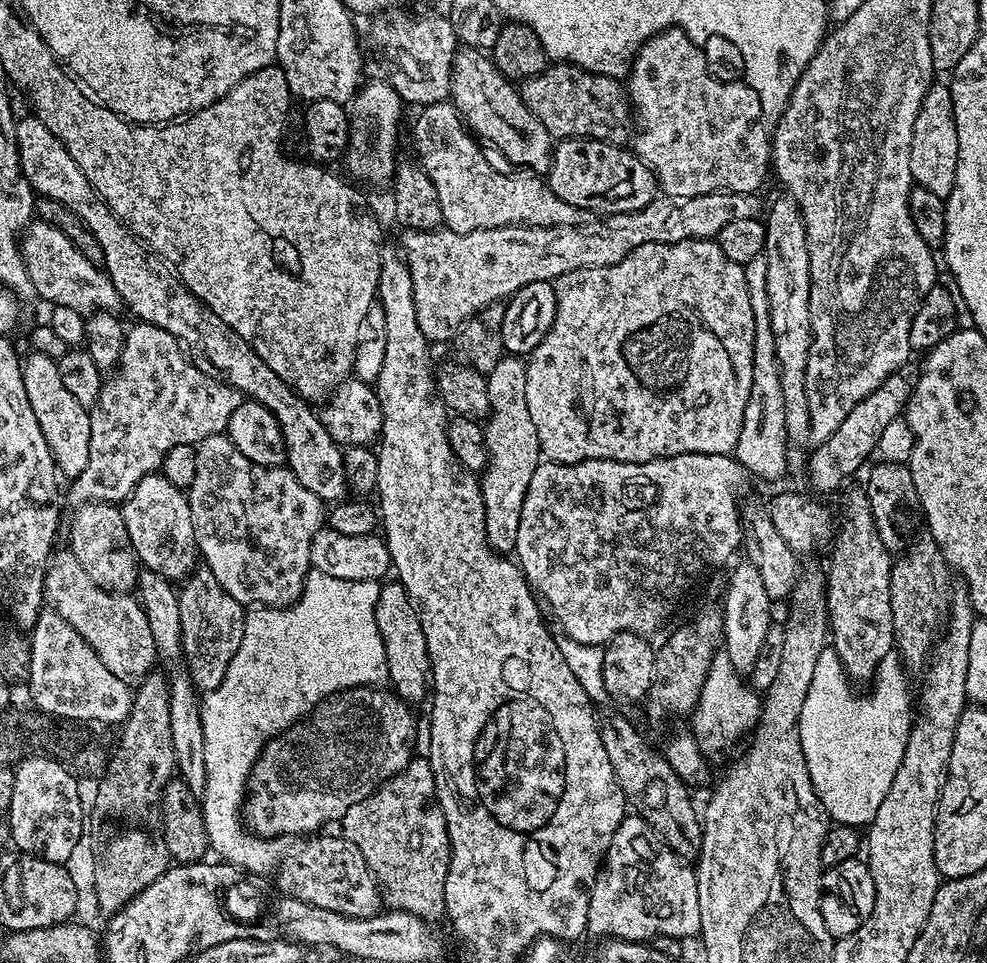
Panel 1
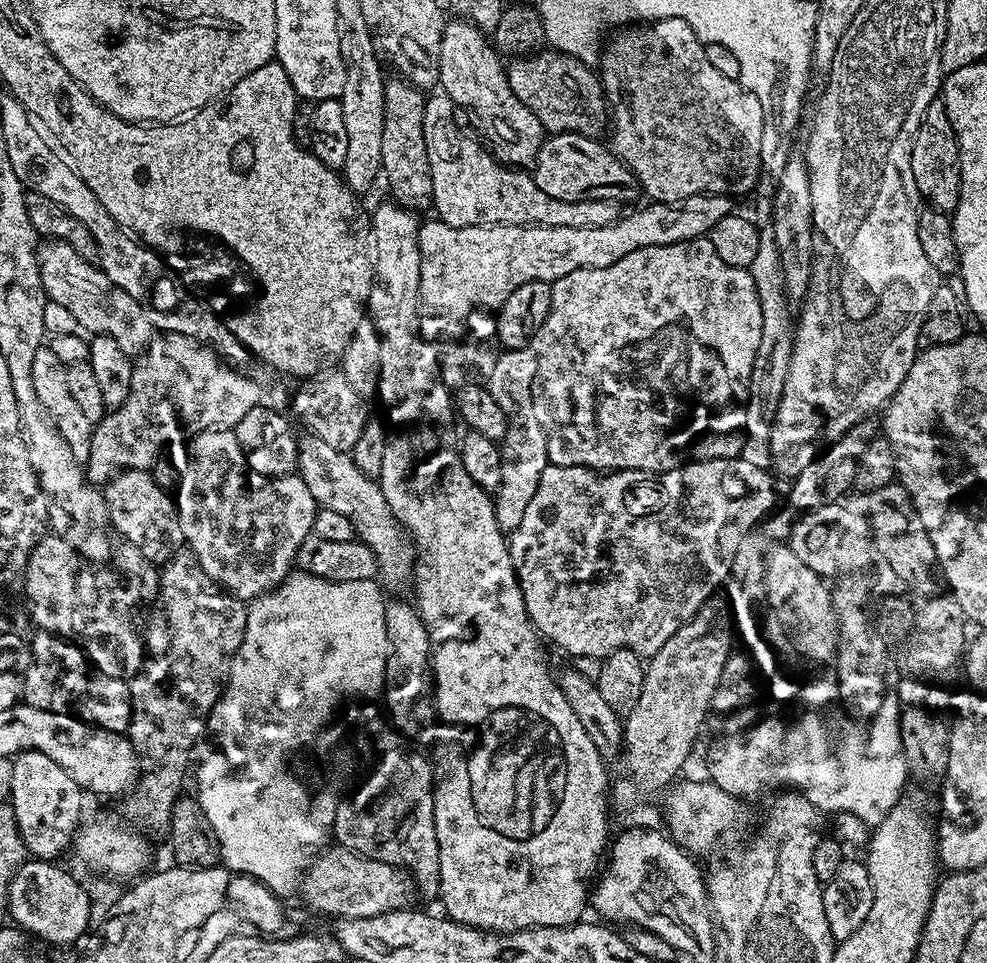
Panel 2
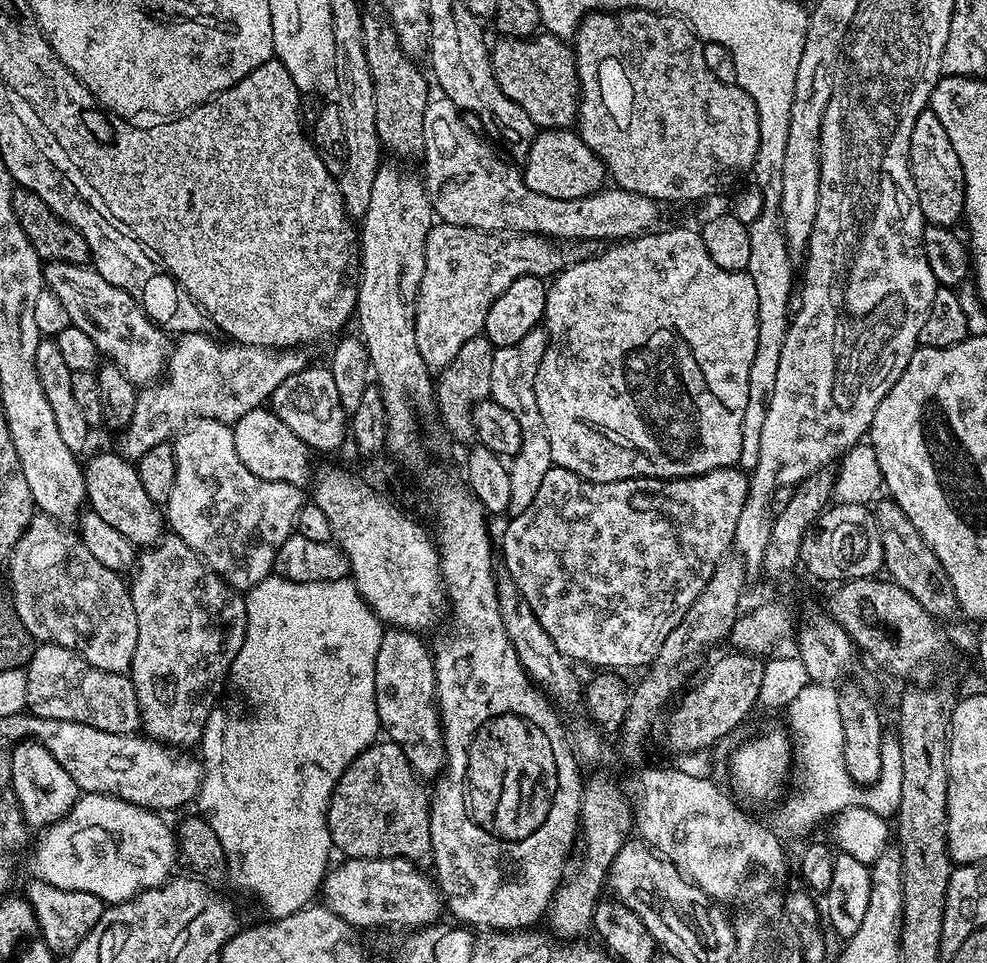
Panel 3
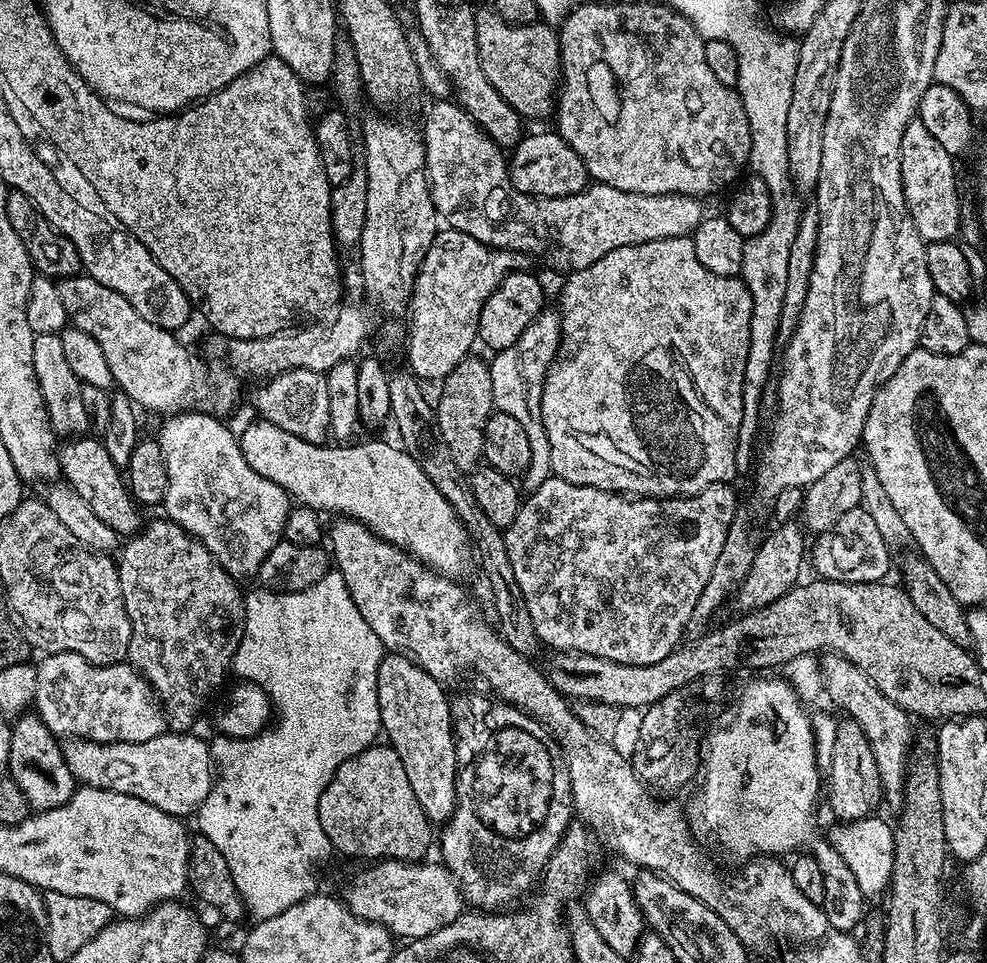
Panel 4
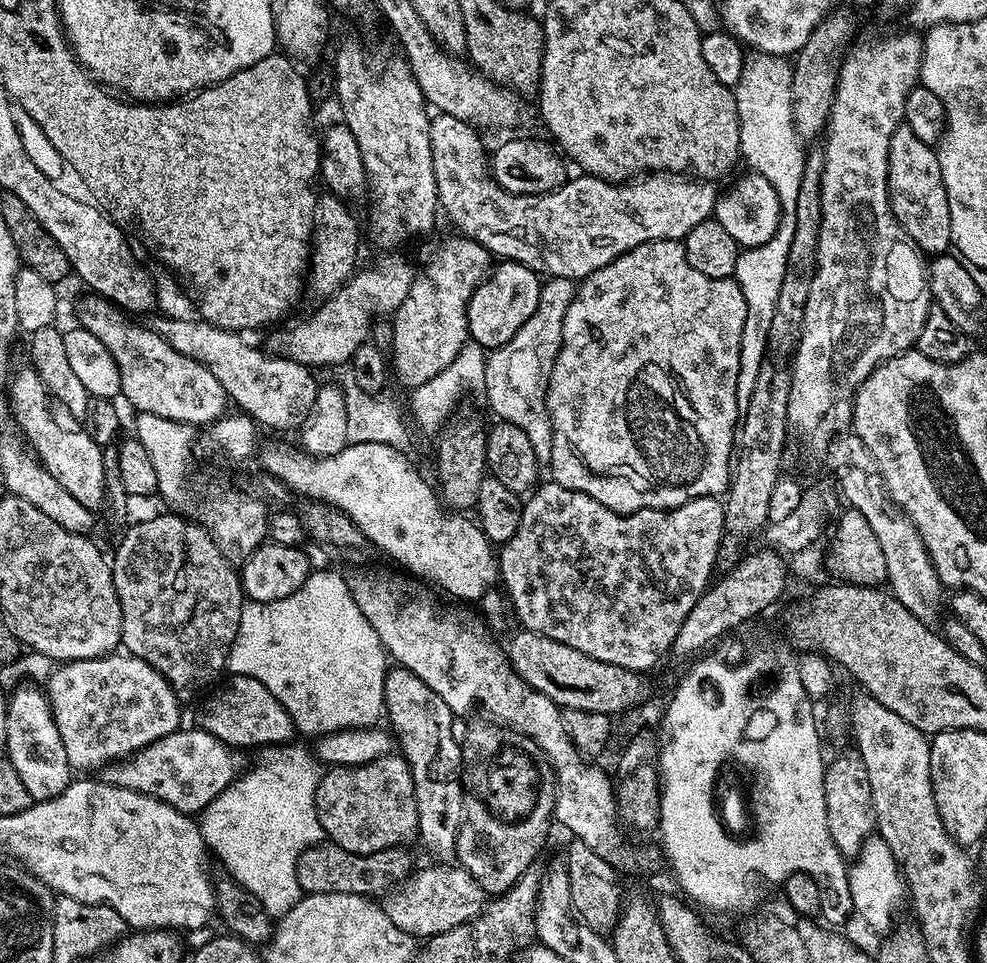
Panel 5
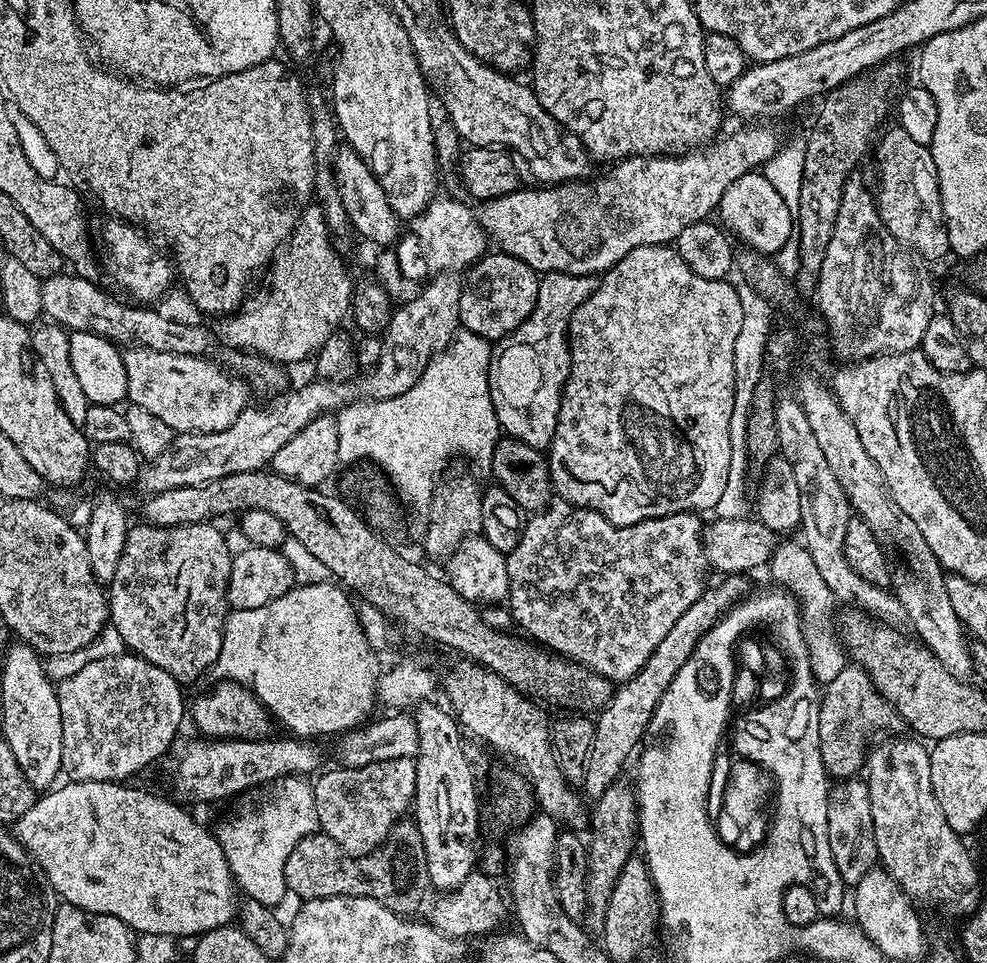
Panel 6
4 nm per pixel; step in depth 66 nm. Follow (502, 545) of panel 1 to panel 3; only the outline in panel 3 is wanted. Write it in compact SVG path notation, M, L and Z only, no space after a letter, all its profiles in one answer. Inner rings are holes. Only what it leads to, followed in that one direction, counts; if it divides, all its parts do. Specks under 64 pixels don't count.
M538 326L522 338L522 342L514 342L514 346L497 348L492 353L492 395L495 403L506 406L518 418L522 430L522 446L520 453L511 457L508 469L510 478L511 507L516 512L526 510L538 494L538 486L542 486L542 478L546 478L546 470L553 468L550 442L542 422L542 414L538 414L538 398L534 398L534 378L538 374L538 366L542 362L542 354L546 354L548 334Z

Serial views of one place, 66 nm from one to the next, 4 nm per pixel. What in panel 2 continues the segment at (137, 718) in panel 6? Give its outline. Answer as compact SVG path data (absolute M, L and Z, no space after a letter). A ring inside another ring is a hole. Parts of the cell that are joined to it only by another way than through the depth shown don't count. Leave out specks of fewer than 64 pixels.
M43 630L32 638L32 657L27 670L22 673L22 700L30 706L38 706L51 712L65 712L87 720L97 728L111 732L127 733L132 703L128 685L110 674L102 674L84 655L83 648L65 637Z

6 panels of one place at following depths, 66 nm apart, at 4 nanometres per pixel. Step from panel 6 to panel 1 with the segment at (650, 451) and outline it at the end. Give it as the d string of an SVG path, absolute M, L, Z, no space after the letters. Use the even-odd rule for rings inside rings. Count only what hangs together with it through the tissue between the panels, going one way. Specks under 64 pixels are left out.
M689 238L677 244L647 244L638 246L622 262L602 266L601 268L579 268L573 272L562 274L554 282L556 289L556 317L542 342L527 357L526 363L526 406L530 406L530 418L534 418L534 430L538 430L538 442L540 451L549 461L558 464L577 464L583 460L621 460L627 464L641 464L647 460L660 460L664 456L674 454L722 454L723 456L735 453L736 443L742 430L742 422L746 414L746 402L750 398L750 386L752 385L752 367L754 366L754 334L756 333L756 319L754 310L750 306L750 290L746 286L746 274L744 265L730 262L726 254L716 245L712 238Z

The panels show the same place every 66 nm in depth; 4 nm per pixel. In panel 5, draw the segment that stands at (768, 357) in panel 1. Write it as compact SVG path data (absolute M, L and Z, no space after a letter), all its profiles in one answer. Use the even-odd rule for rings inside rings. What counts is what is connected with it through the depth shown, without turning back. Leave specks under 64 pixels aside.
M780 208L780 225L777 232L768 242L757 248L745 248L738 258L736 284L742 290L742 298L746 298L746 323L742 325L742 346L740 347L740 365L738 366L738 406L743 410L750 402L750 394L754 391L754 382L758 379L758 370L762 370L762 354L766 354L766 337L770 334L770 321L774 319L774 310L778 310L778 294L782 290L782 278L786 278L786 258L790 258L790 242L794 242L794 220L796 212L788 212L788 208Z

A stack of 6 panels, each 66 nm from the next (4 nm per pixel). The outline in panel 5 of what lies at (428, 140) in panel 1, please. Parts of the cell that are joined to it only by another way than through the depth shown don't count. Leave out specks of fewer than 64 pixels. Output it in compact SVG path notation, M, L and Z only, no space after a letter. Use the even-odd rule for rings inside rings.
M443 114L433 115L431 121L430 150L434 158L436 198L443 215L445 212L452 219L453 224L462 231L459 233L462 233L467 239L476 240L487 252L492 253L493 257L503 258L504 260L516 260L544 278L557 276L558 278L566 278L573 282L585 280L590 274L594 274L594 270L602 270L602 266L614 262L614 258L618 258L622 254L634 250L634 246L642 246L646 242L654 242L655 240L683 241L684 236L690 234L690 230L694 230L694 226L698 226L698 222L709 220L715 210L716 199L718 197L717 185L706 180L693 178L688 174L644 174L639 178L633 178L627 182L613 182L611 180L603 180L597 176L576 174L576 177L573 175L571 178L566 179L564 184L560 188L557 188L556 191L543 192L540 196L516 196L512 192L507 192L502 186L498 186L495 180L492 179L490 175L490 160L486 152L484 156L484 144L480 141L481 133L473 125L462 122L453 116Z

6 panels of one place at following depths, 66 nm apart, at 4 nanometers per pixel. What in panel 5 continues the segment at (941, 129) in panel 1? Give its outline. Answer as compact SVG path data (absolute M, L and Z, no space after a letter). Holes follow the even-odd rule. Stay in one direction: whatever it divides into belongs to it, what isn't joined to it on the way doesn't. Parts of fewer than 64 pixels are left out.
M907 122L894 130L890 138L890 154L888 155L888 197L892 213L904 228L904 233L915 242L916 247L925 254L944 254L949 251L952 242L952 227L950 226L950 206L946 186L942 178L940 163L936 157L937 149L932 148L925 137L914 134Z

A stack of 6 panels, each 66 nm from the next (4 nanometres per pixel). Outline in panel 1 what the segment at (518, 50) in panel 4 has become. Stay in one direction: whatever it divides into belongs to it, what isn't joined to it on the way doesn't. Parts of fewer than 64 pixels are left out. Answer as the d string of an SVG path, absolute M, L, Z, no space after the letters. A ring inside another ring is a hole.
M553 63L545 68L540 76L532 76L519 85L520 97L524 105L532 111L534 118L546 126L546 130L557 141L591 138L606 140L613 144L623 145L628 136L628 120L630 124L630 97L625 85L615 76L601 76L599 72L587 72L577 64Z

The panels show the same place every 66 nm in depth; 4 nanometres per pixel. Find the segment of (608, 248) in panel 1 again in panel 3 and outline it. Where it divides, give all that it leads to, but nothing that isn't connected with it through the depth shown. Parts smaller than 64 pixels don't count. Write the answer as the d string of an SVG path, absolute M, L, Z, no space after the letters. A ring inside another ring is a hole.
M443 222L433 226L426 238L426 270L416 299L418 354L422 354L429 369L445 368L454 354L462 350L462 346L473 343L483 333L490 306L498 298L498 294L502 294L502 290L510 287L510 282L518 282L518 278L527 276L551 278L561 272L566 267L566 259L564 260L564 252L559 246L561 247L555 239L535 234L482 232L479 228L463 228Z

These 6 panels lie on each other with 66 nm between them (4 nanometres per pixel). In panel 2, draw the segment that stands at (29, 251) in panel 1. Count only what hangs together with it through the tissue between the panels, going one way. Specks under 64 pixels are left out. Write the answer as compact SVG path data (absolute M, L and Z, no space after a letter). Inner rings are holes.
M51 238L39 245L38 259L45 297L66 306L85 333L112 336L131 358L139 357L148 347L154 329L145 305L125 288L119 288L96 264L83 260L66 242Z

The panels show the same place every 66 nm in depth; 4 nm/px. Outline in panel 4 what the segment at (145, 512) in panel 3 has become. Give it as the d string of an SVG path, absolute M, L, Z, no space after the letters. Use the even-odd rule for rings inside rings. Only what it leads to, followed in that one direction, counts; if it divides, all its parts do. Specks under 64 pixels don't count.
M76 438L59 449L60 470L67 485L75 490L90 504L90 509L121 537L127 538L140 531L142 519L141 509L132 497L132 493L121 473L111 461L110 455L104 449L99 439L84 440L88 438Z

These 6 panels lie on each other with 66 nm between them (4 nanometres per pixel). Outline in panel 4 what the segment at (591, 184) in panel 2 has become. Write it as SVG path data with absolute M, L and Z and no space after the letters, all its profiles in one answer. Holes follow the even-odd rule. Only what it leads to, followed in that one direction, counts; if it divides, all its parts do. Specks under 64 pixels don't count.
M555 130L525 135L510 152L510 175L512 184L519 192L531 196L568 197L583 192L590 177L585 164L572 147Z

